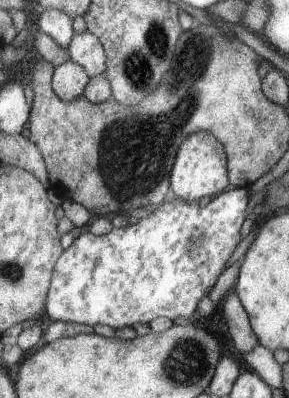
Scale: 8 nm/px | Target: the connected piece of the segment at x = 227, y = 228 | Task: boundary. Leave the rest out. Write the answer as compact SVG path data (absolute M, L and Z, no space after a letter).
M230 189L224 190L222 194L215 196L206 207L200 207L198 203L187 203L182 199L179 199L176 194L171 193L169 197L162 203L162 205L156 207L157 210L151 208L151 215L148 215L147 219L142 219L138 223L130 224L128 227L114 228L112 231L106 233L103 236L95 236L92 232L86 232L80 235L73 243L64 249L64 253L60 254L58 261L56 262L54 269L54 277L51 279L51 293L48 294L47 301L47 321L63 321L72 322L77 324L86 324L87 326L94 326L101 323L102 325L108 325L112 329L122 329L122 327L128 327L128 325L136 325L136 323L150 323L152 319L156 317L166 317L170 321L178 319L178 317L196 317L196 305L198 301L210 293L212 285L216 283L219 278L222 269L226 267L226 261L228 257L234 253L238 241L240 241L240 227L244 223L244 217L246 217L246 211L248 211L248 193L250 189Z

